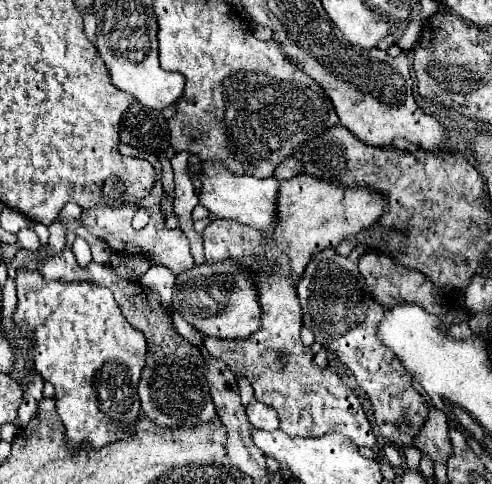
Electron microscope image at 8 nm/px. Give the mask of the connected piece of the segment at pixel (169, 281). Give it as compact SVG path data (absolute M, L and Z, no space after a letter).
M152 264L150 269L140 278L140 282L144 286L148 286L150 290L154 290L156 294L160 294L166 300L166 304L172 304L172 292L174 292L174 282L176 282L174 272L170 272L162 265Z

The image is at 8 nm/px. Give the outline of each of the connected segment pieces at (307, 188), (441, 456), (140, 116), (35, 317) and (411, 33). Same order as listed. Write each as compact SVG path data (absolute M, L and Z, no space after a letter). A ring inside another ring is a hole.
M298 174L286 182L280 184L280 204L278 204L278 224L274 238L254 230L254 228L244 228L232 220L212 220L206 230L204 230L204 256L206 262L220 262L224 258L232 258L240 264L250 266L256 272L256 286L260 292L260 304L262 304L262 326L246 340L204 340L206 350L214 356L220 358L228 364L228 368L236 376L246 376L254 388L254 394L260 402L272 406L278 412L280 418L280 430L284 430L288 436L322 436L328 432L340 432L346 434L354 444L358 446L368 446L374 452L378 452L378 442L372 432L372 426L360 406L360 400L356 394L338 378L338 374L332 368L318 368L314 364L314 354L310 348L306 348L300 340L300 328L302 328L302 310L296 298L296 292L292 290L296 284L296 276L304 270L308 260L312 258L314 252L320 252L324 248L336 248L342 240L358 234L360 230L368 230L374 226L380 216L388 210L388 200L384 194L376 192L370 186L342 186L334 182L320 180L316 176L306 176ZM262 238L268 238L276 248L262 246Z
M432 408L428 412L428 420L424 422L420 434L414 440L414 448L418 448L424 456L432 460L432 464L446 464L452 456L452 444L448 438L448 422L444 412Z
M134 102L122 118L120 140L142 152L160 154L170 146L170 132L160 112Z
M18 268L16 290L18 308L14 312L14 320L28 326L28 334L34 344L34 368L44 378L44 382L50 382L56 388L54 400L66 428L68 446L78 448L82 444L92 444L94 448L102 448L124 438L122 432L126 432L126 428L140 416L136 386L146 364L148 344L144 334L134 330L122 316L112 290L94 282L46 280L40 272L28 268Z
M416 6L414 12L412 12L412 18L410 18L410 24L408 24L406 32L398 40L398 46L404 48L404 50L410 50L412 42L416 42L420 38L420 30L422 30L422 10L420 10L420 6Z

